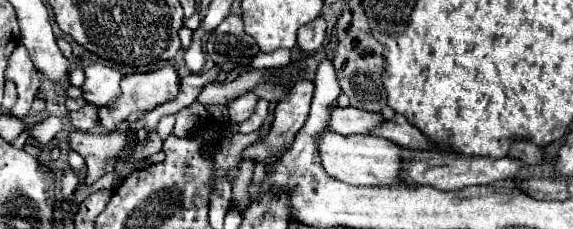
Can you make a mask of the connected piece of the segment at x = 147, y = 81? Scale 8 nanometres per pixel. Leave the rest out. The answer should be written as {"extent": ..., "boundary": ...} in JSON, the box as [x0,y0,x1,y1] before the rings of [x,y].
{"extent":[98,66,182,132],"boundary":[[[162,66],[154,72],[146,72],[146,74],[128,74],[122,78],[122,92],[120,92],[120,98],[108,106],[102,106],[100,112],[98,112],[98,118],[100,118],[100,124],[110,132],[110,130],[116,130],[118,124],[142,114],[142,112],[148,112],[152,108],[158,108],[170,100],[174,100],[180,92],[182,84],[180,84],[180,74],[176,72],[174,66]]]}

